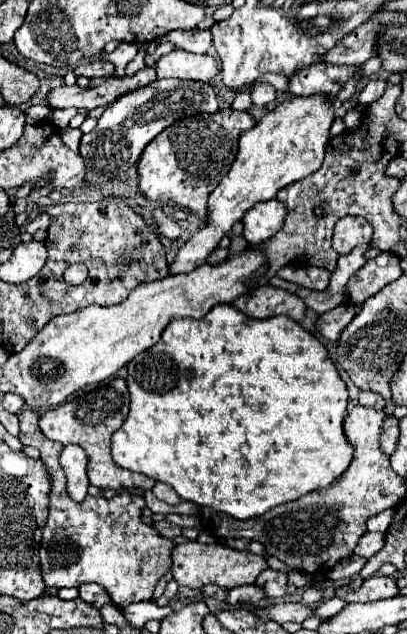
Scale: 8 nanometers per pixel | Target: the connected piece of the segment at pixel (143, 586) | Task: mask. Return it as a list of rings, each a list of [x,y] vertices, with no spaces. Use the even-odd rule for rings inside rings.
[[[23,410],[19,414],[21,444],[35,446],[41,452],[41,460],[53,480],[49,518],[43,528],[43,542],[39,550],[45,586],[79,588],[81,584],[95,582],[109,592],[113,604],[119,608],[127,608],[133,602],[151,600],[157,580],[171,568],[173,542],[159,536],[153,526],[141,522],[141,510],[145,504],[143,496],[119,492],[109,500],[103,496],[87,496],[83,502],[75,502],[67,494],[65,474],[59,464],[63,444],[45,438],[37,426],[37,420],[39,416],[33,410]]]

